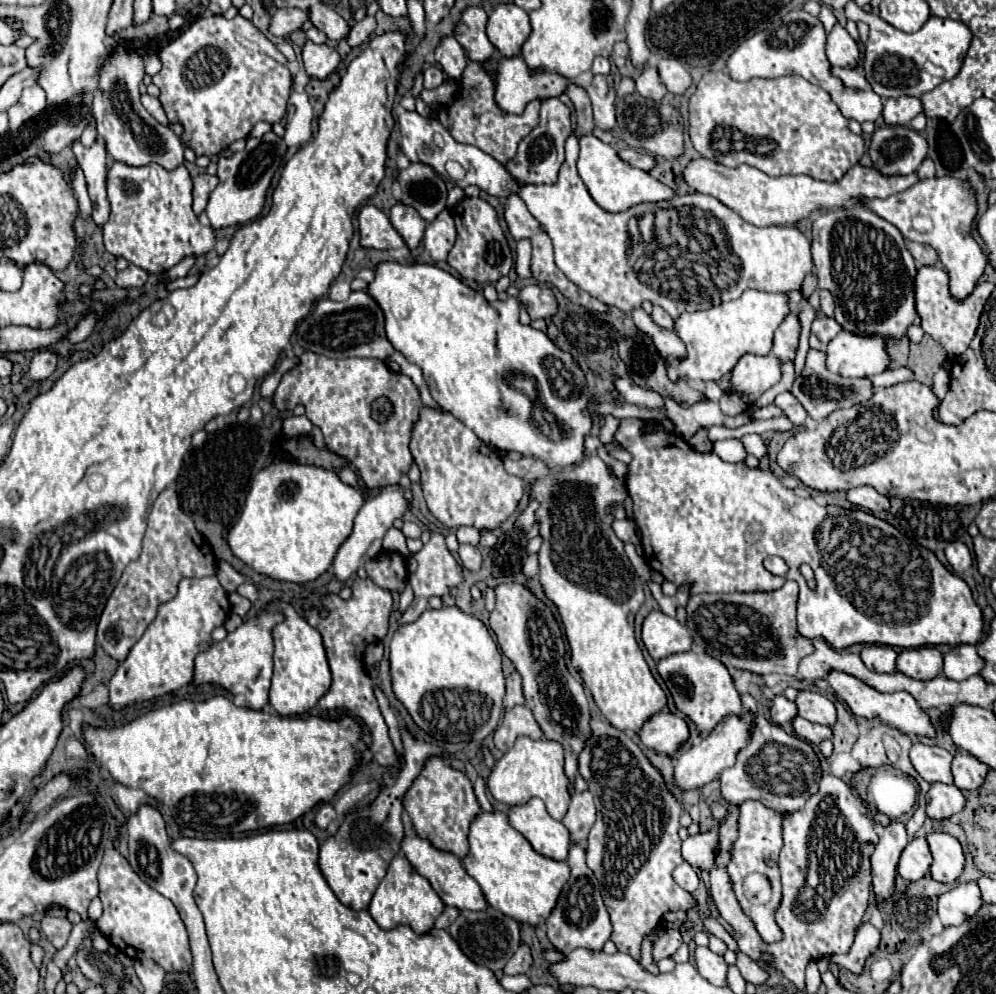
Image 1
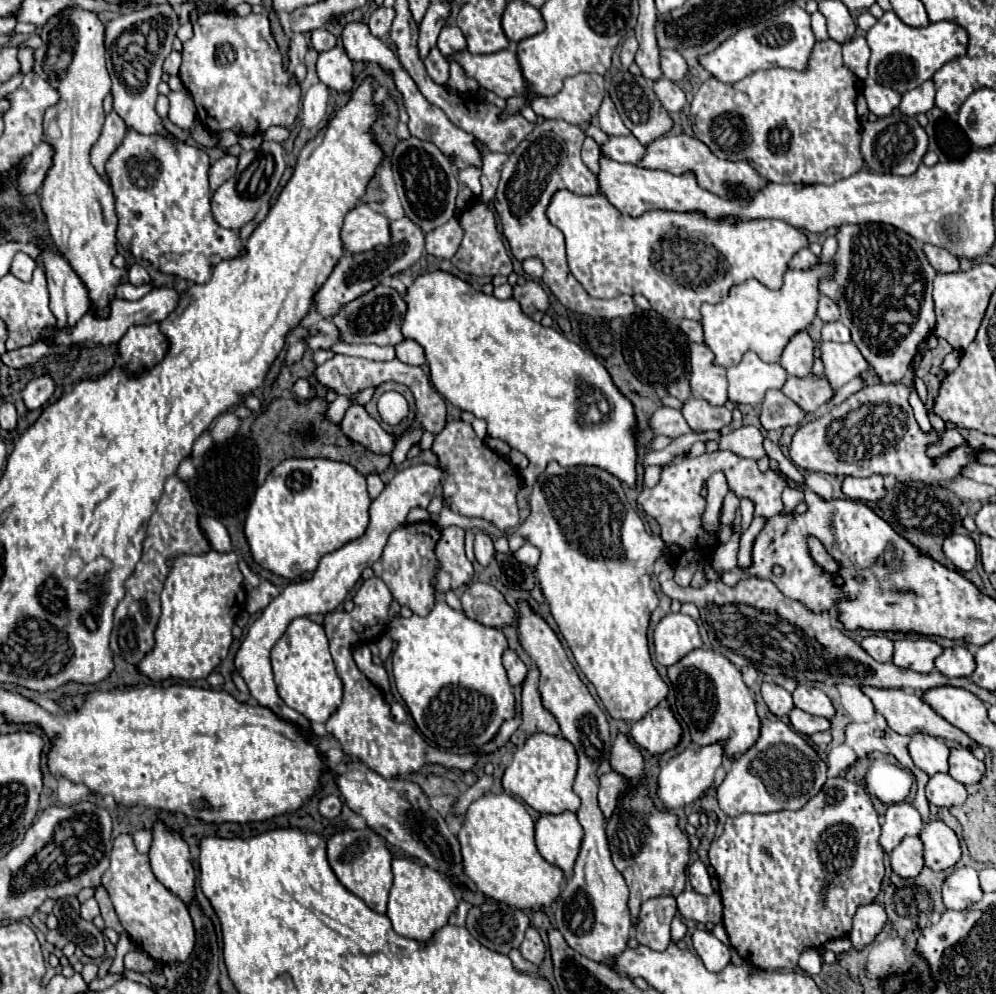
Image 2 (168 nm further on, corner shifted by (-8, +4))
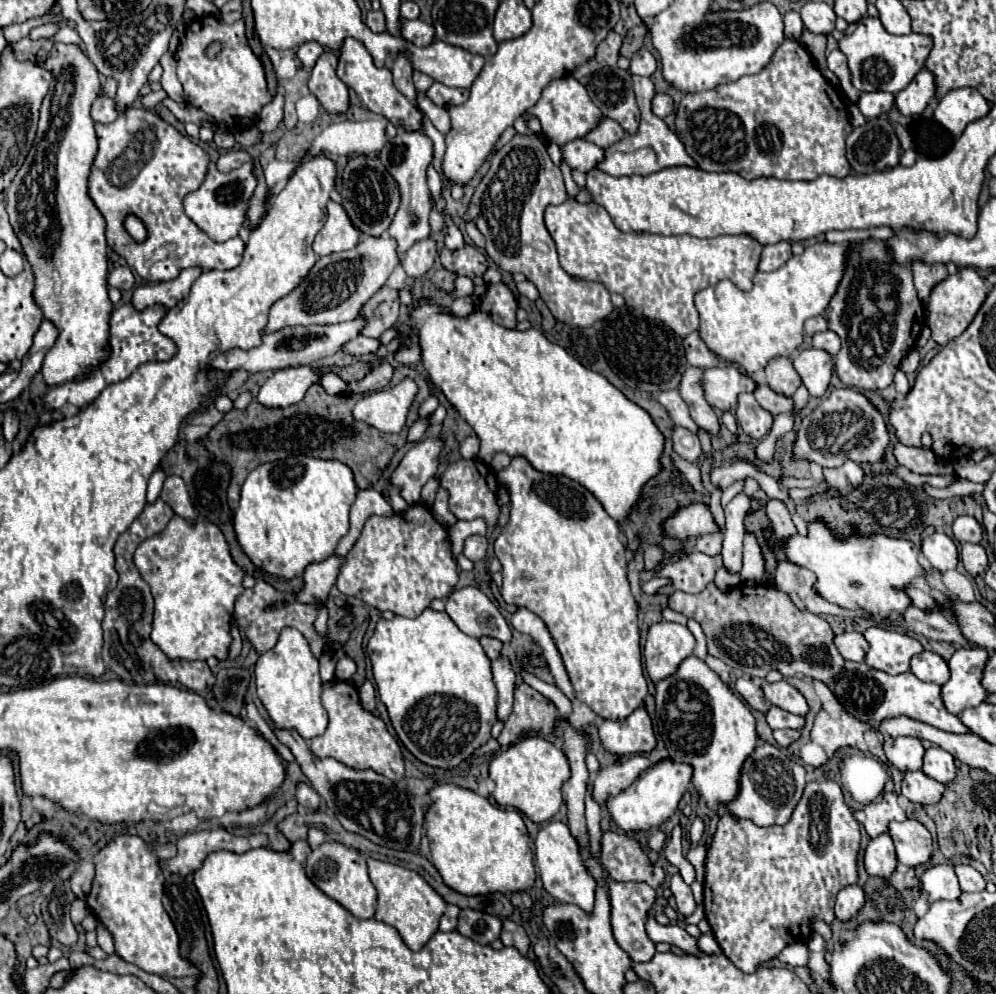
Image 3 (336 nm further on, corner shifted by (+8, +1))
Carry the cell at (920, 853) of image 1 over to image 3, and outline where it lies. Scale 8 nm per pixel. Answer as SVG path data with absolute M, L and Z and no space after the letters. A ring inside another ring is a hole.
M882 834L880 838L870 840L864 854L864 866L870 876L888 878L896 870L896 864L898 864L898 858L896 858L896 850L890 834Z

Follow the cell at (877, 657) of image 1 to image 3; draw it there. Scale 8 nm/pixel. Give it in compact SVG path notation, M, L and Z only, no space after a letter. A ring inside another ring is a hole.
M848 632L848 634L840 634L834 638L836 648L840 650L840 654L846 660L854 660L854 662L864 662L866 652L868 652L868 642L864 640L864 636L860 632Z

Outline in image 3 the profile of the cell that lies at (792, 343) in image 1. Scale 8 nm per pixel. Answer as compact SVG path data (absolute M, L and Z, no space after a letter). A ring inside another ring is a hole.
M776 356L768 362L766 380L772 390L776 390L784 396L792 396L796 392L796 388L802 384L800 376L788 356Z

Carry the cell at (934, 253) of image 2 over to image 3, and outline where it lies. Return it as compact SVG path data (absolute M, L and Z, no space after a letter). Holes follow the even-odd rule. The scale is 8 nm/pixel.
M914 262L912 264L912 272L914 272L914 282L916 282L916 290L920 294L920 300L926 304L928 302L928 294L930 290L948 276L948 270L944 264L924 264L924 262Z

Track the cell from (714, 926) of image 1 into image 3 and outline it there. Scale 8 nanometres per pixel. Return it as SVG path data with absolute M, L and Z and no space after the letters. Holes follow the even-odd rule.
M604 832L600 840L600 862L616 882L646 882L652 888L664 884L664 870L654 866L648 850L624 832Z

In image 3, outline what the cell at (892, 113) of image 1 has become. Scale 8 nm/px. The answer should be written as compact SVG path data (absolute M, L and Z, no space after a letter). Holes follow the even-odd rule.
M924 68L924 70L920 70L920 72L914 76L914 80L912 80L904 90L900 90L900 92L894 96L894 104L896 104L898 112L904 114L904 116L922 114L924 108L928 106L928 102L934 98L934 92L936 92L934 78L932 78L932 74Z

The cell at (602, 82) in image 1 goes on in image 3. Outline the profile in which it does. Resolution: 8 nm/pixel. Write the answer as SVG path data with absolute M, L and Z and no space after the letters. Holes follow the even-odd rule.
M602 118L600 124L586 134L586 140L594 142L602 148L608 148L608 146L620 142L624 136L626 136L626 132L620 128L618 122L612 122L610 118Z

